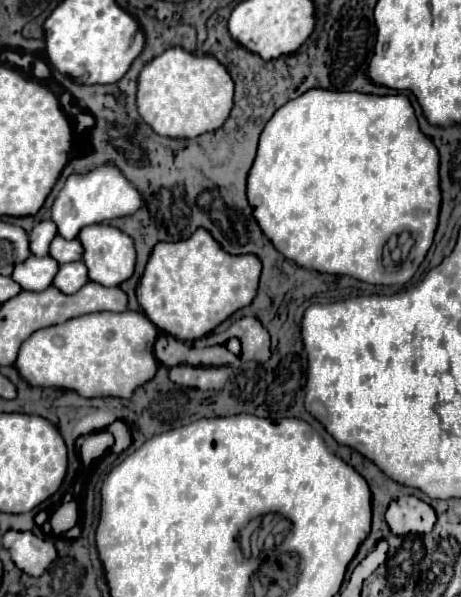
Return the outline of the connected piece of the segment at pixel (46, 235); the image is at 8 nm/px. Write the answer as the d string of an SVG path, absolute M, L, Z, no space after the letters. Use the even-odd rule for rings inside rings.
M41 221L37 223L31 233L29 233L29 241L31 241L31 253L33 255L47 255L49 253L49 243L53 241L53 237L57 235L57 227L53 221Z

